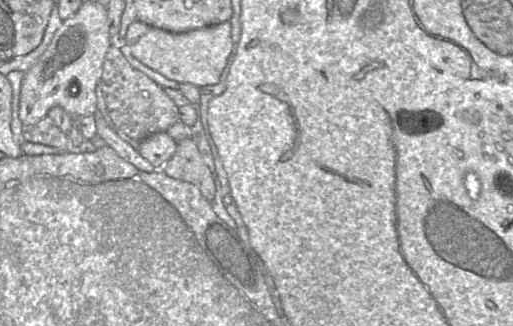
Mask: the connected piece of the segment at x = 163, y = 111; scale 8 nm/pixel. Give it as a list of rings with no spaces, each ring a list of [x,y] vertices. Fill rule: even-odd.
[[[113,45],[106,52],[99,84],[114,125],[138,142],[152,134],[167,132],[169,127],[180,121],[176,105],[163,88],[134,69],[124,58],[120,49]]]

